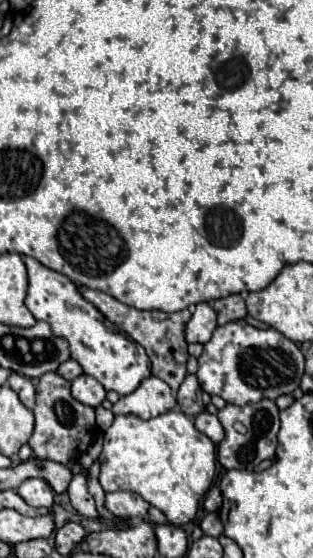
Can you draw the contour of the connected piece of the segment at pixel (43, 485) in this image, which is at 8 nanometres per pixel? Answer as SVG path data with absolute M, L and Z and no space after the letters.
M28 478L20 484L18 488L18 494L34 508L40 508L40 506L46 506L50 508L54 504L54 498L52 498L52 488L46 480L42 478Z

